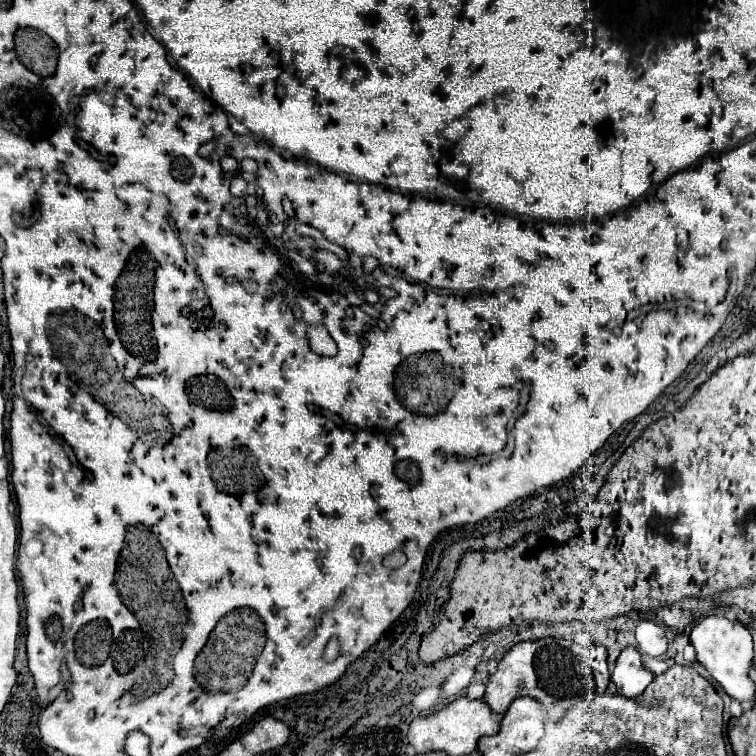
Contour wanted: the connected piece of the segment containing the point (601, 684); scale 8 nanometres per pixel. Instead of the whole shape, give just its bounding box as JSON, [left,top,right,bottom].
[484,638,610,720]

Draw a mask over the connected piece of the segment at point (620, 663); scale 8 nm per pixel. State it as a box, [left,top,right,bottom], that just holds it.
[612,646,654,698]

